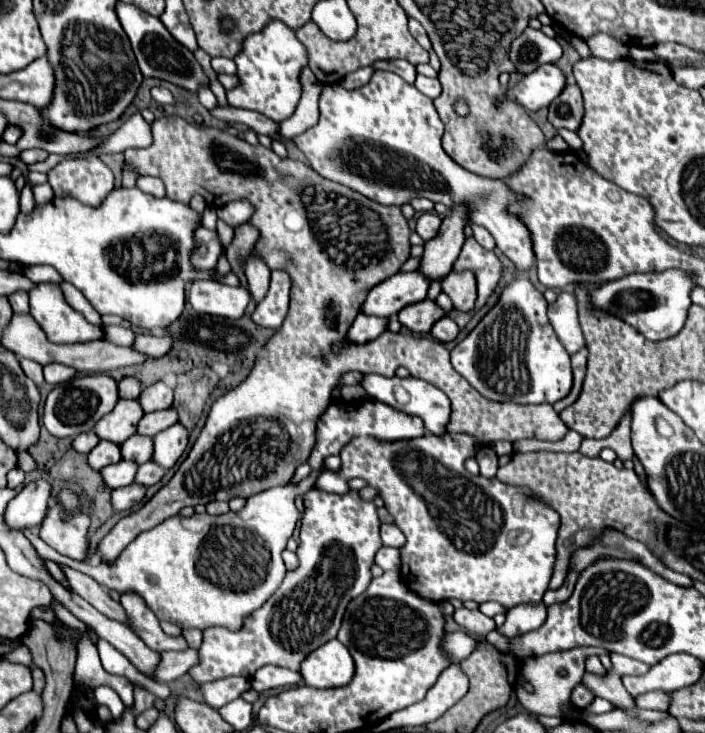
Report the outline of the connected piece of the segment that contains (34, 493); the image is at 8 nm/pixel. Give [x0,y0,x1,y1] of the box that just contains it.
[4,480,50,530]

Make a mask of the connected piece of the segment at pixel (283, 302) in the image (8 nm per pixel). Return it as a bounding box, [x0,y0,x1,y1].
[252,272,290,330]

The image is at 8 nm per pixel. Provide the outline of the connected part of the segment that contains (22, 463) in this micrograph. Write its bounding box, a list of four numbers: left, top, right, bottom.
[18,451,36,473]

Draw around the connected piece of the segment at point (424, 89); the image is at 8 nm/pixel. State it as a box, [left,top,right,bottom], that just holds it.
[414,74,442,98]

